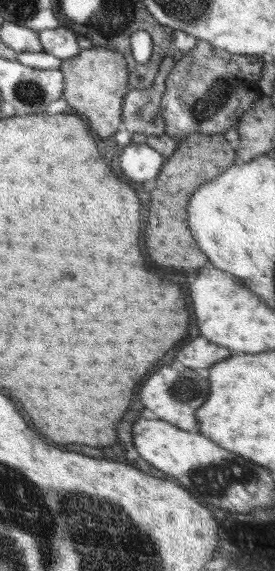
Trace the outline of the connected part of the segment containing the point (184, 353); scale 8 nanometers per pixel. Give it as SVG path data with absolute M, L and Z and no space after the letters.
M196 337L184 349L178 351L176 359L190 369L209 368L211 365L230 357L230 348L210 343L208 339Z

